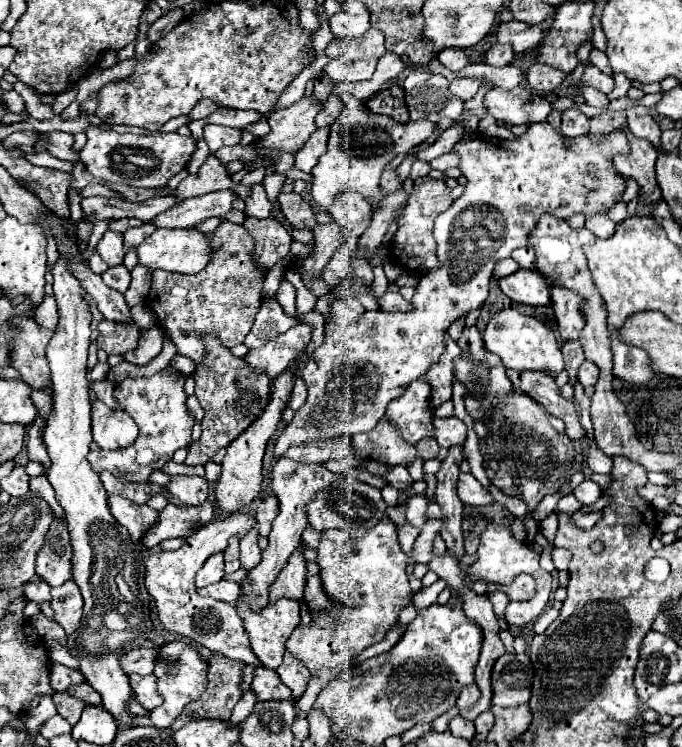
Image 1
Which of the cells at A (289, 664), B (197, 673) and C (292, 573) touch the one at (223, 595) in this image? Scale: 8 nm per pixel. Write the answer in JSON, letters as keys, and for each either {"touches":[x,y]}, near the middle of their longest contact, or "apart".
{"A":"apart","B":"apart","C":"apart"}

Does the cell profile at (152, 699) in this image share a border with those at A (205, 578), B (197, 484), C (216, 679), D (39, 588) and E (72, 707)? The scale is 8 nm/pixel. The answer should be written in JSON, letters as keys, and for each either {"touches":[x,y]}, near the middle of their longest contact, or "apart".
{"A":"apart","B":"apart","C":"apart","D":"apart","E":"apart"}

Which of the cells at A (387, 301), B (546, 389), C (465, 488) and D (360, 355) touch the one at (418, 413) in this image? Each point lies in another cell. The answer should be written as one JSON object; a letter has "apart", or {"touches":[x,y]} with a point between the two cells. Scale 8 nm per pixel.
{"A":"apart","B":"apart","C":"apart","D":{"touches":[400,395]}}

